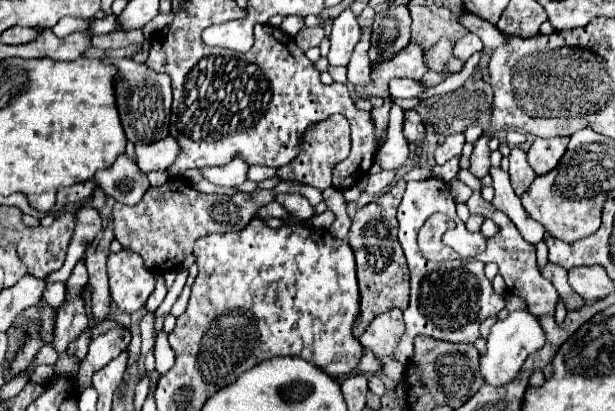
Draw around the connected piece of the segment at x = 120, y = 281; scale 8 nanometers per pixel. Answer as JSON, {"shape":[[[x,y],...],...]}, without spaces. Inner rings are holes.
{"shape":[[[130,249],[108,255],[108,279],[112,301],[124,313],[142,309],[156,287],[156,273]]]}

